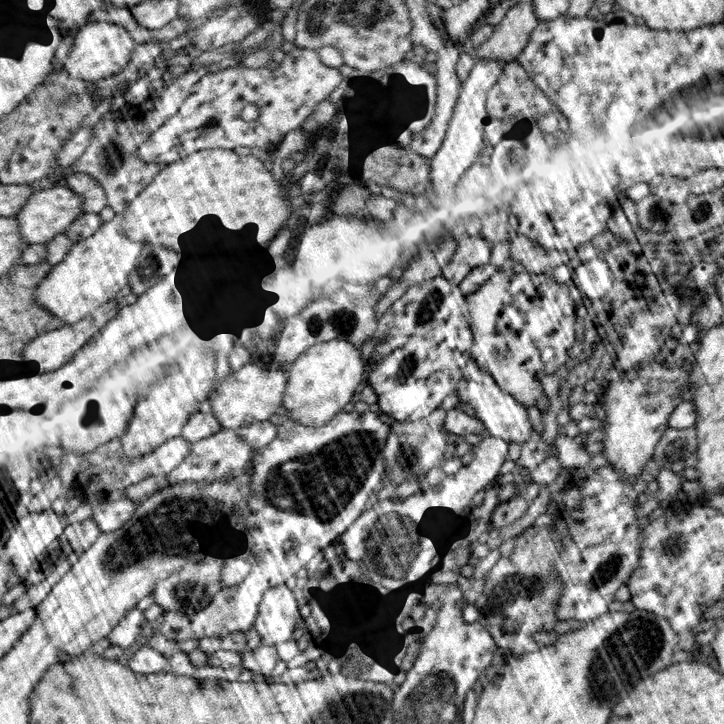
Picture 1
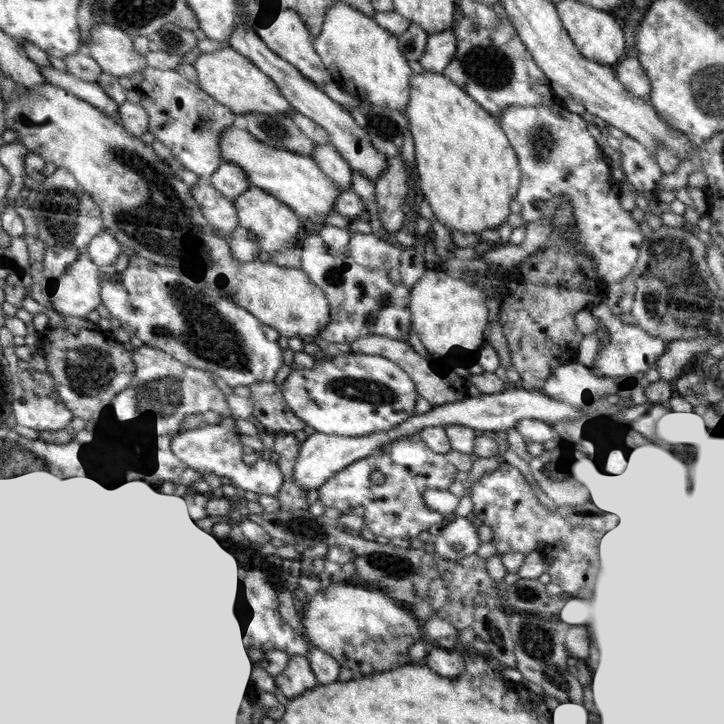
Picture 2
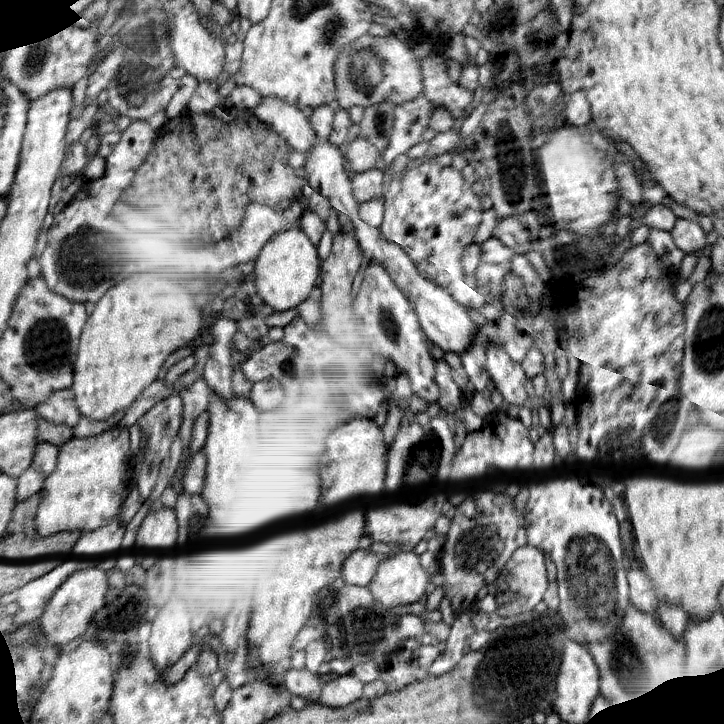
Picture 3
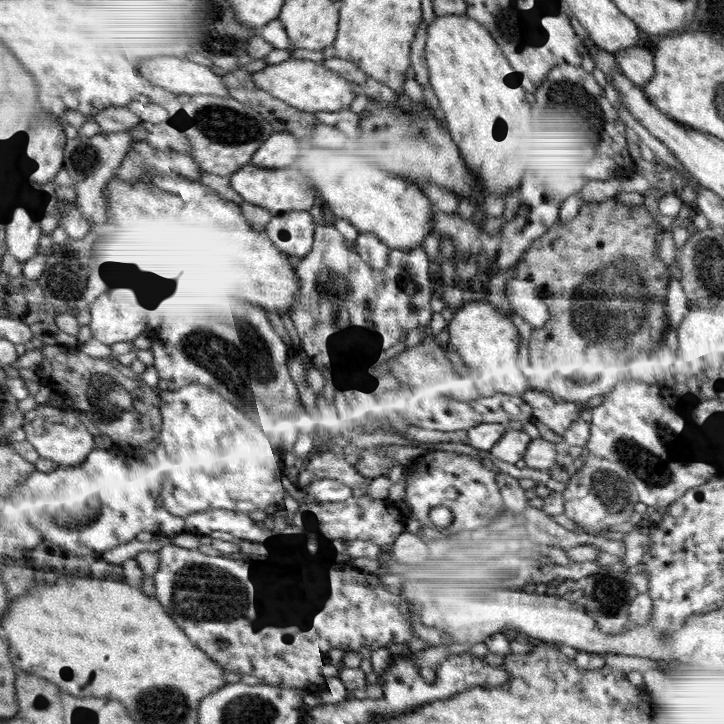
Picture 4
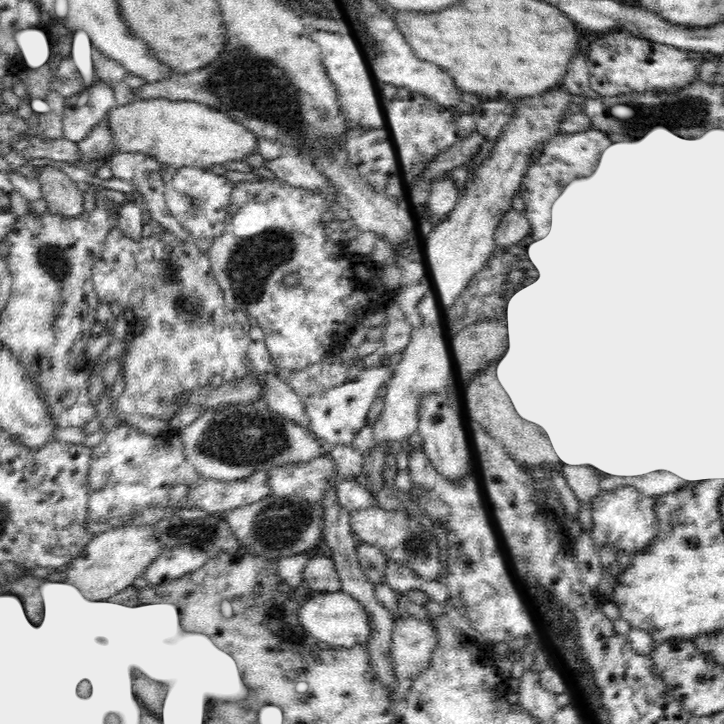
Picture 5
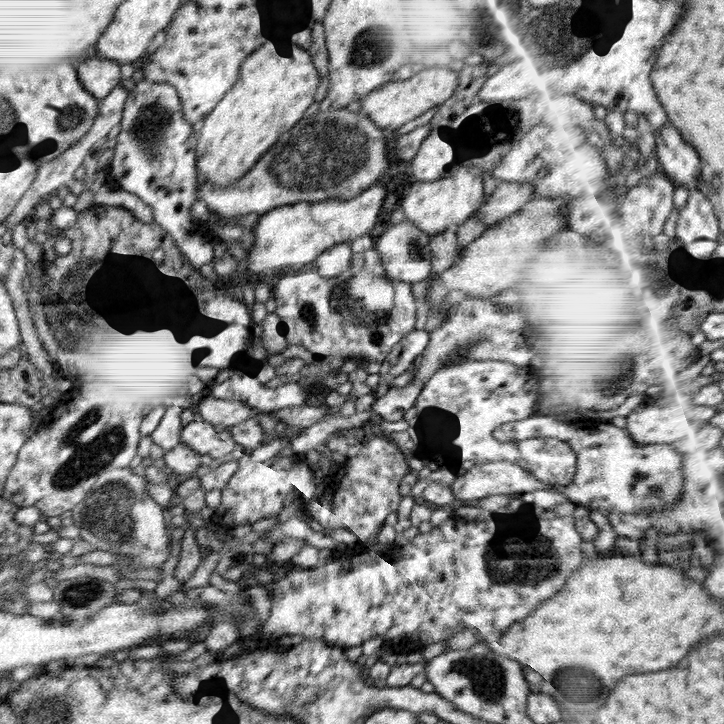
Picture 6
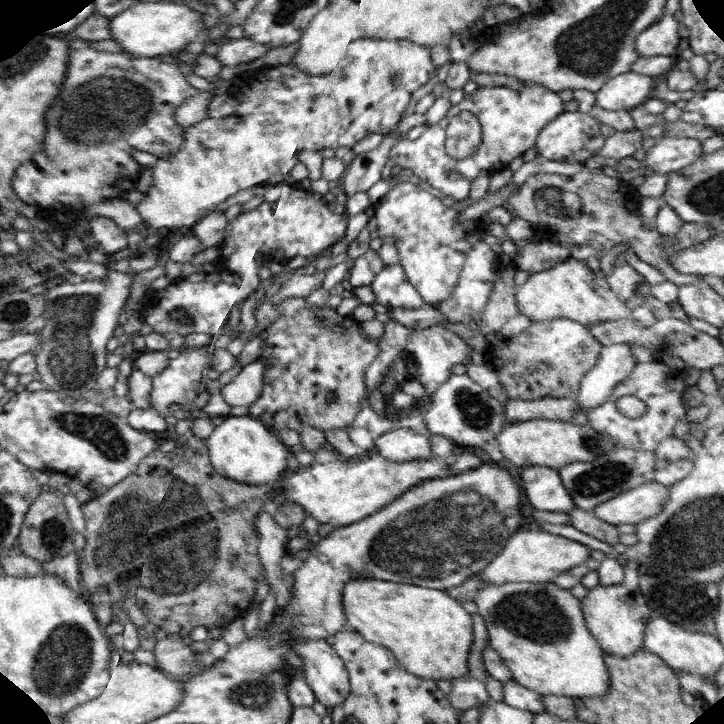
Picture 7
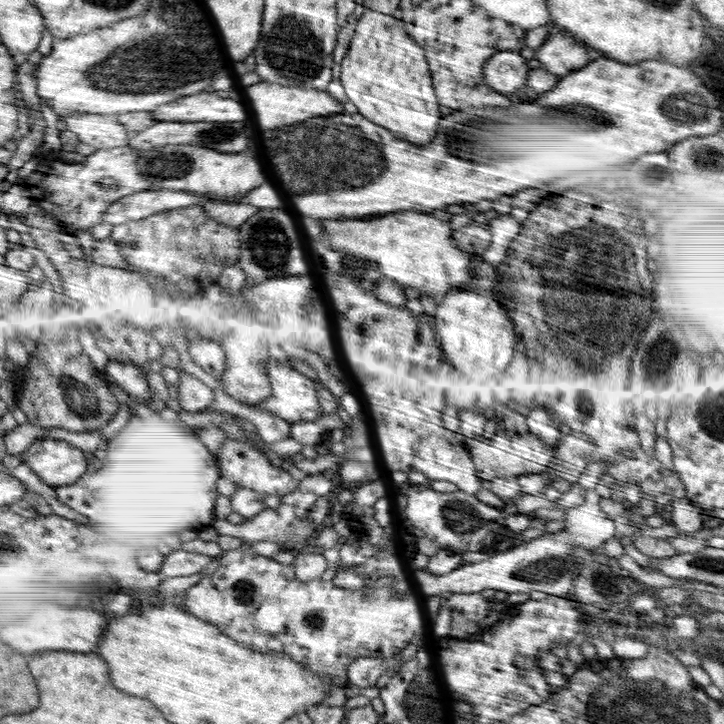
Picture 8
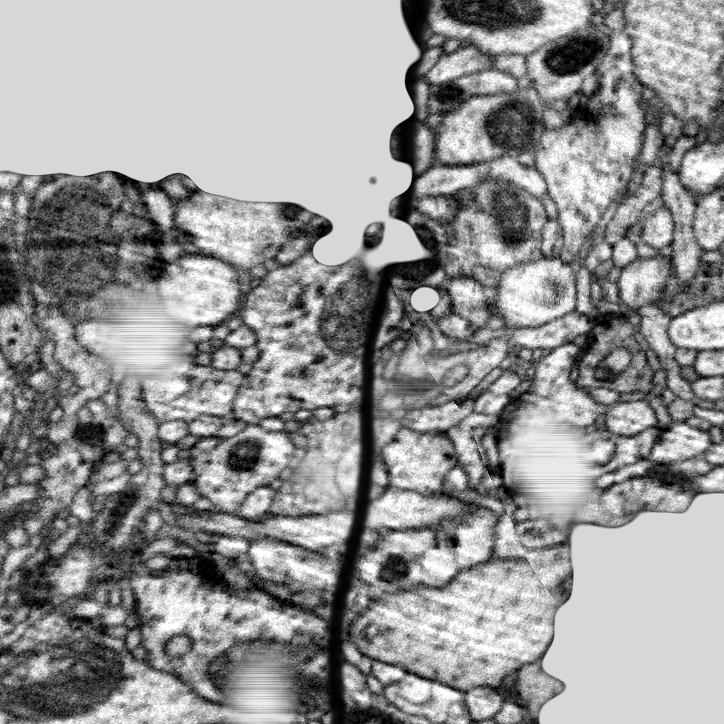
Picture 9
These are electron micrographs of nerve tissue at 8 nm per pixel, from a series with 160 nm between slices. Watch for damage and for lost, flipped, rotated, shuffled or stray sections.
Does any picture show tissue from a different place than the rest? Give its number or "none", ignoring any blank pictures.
5

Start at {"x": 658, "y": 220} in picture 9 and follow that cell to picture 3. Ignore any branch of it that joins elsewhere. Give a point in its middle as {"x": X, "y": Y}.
{"x": 340, "y": 692}

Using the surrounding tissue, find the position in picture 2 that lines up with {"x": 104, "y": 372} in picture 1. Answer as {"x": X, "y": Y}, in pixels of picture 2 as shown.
{"x": 283, "y": 99}

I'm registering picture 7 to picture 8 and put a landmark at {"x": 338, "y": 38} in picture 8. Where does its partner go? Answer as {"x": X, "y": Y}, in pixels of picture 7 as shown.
{"x": 494, "y": 653}

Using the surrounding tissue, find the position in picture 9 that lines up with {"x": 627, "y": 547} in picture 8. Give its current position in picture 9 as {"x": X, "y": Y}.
{"x": 76, "y": 497}

